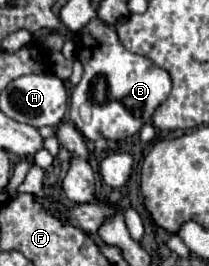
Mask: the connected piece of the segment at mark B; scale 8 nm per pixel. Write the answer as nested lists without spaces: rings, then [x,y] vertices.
[[[92,19],[82,31],[80,31],[80,39],[76,43],[76,55],[78,59],[82,59],[84,65],[84,75],[80,79],[80,83],[74,87],[72,95],[70,95],[70,119],[74,123],[74,127],[88,139],[88,141],[98,141],[98,139],[126,139],[132,137],[134,133],[138,133],[142,129],[142,125],[146,125],[152,119],[152,113],[156,111],[156,107],[160,103],[166,101],[170,89],[172,89],[172,81],[166,69],[154,65],[152,61],[148,61],[148,57],[130,53],[120,41],[118,35],[112,27],[106,27],[102,23],[102,19]]]

